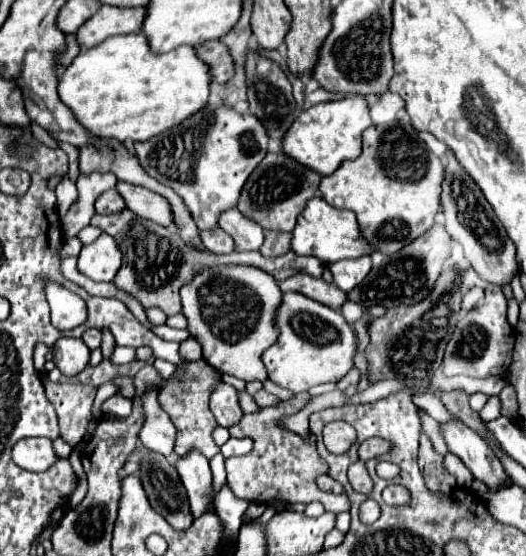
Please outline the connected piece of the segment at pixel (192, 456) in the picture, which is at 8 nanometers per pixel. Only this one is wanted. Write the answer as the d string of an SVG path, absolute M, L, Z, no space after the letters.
M189 453L189 457L177 461L177 471L187 489L191 513L197 519L207 513L213 503L213 475L209 461L201 457L201 453Z

